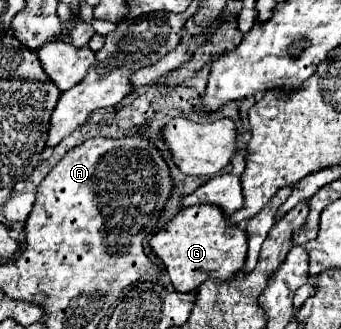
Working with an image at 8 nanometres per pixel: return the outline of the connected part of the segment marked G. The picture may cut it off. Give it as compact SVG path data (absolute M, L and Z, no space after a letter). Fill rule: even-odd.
M193 205L181 209L151 239L151 249L161 257L171 283L177 291L197 291L207 277L229 279L243 269L247 257L247 231L229 223L229 217L217 205Z

